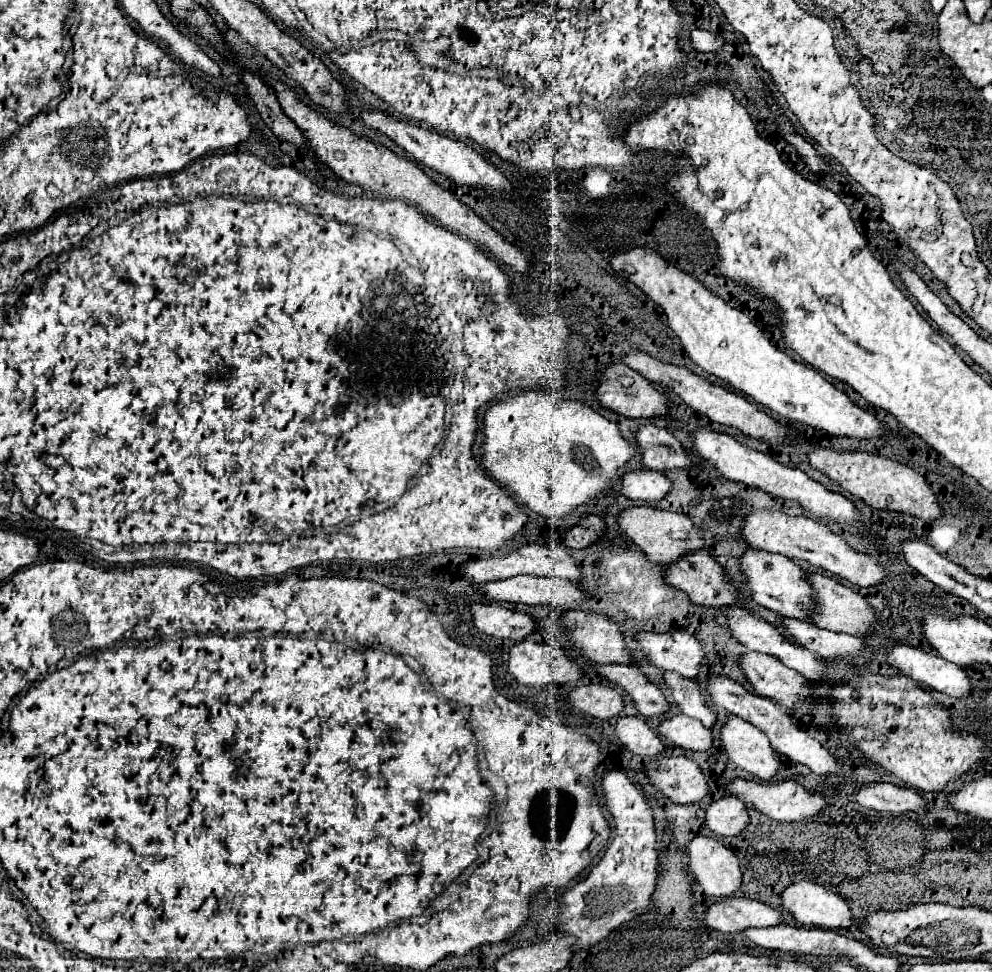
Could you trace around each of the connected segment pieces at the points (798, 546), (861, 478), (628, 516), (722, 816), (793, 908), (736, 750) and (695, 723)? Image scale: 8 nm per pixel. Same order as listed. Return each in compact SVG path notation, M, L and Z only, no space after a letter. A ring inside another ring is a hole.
M774 509L754 511L754 513L748 513L744 517L740 535L752 549L806 559L812 565L822 567L832 575L840 575L840 577L844 577L850 583L860 585L860 587L878 585L884 579L884 569L878 565L878 561L874 557L854 551L840 535L832 533L828 525L818 523L806 515L792 517L792 515L786 515L782 511L774 511Z
M814 447L814 451L808 453L808 461L814 469L826 473L830 479L838 481L846 491L864 499L874 509L904 511L924 521L934 521L942 511L932 489L928 487L928 483L920 473L902 463L890 461L882 455L866 451L834 451L826 447Z
M626 507L620 511L616 521L618 521L618 531L628 539L632 539L644 551L644 555L654 563L670 563L688 551L704 547L704 541L696 525L682 513L662 511L654 507Z
M722 797L714 799L704 811L704 825L722 837L734 837L748 825L748 813L740 799Z
M810 881L788 885L780 893L780 899L786 913L804 927L840 929L860 923L856 919L852 921L852 913L840 895Z
M732 713L726 715L720 731L720 743L726 751L728 763L748 771L760 781L770 781L780 769L780 761L770 747L768 737Z
M686 715L662 719L658 725L658 735L662 735L666 743L674 743L684 751L706 751L712 747L712 731L706 729L698 719Z

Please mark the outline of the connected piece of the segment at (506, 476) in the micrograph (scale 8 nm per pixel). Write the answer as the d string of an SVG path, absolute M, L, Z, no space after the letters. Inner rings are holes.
M522 389L486 411L480 451L484 469L494 481L522 499L520 503L548 517L566 517L576 505L602 497L608 491L608 479L632 457L634 447L622 437L618 423L608 421L588 405L574 399L562 399L548 389Z

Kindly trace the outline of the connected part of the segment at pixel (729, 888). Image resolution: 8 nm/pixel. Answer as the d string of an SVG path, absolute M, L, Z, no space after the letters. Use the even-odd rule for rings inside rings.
M696 835L688 841L686 853L690 859L688 869L694 873L698 885L708 897L720 899L738 891L742 877L738 859L720 841L706 835Z

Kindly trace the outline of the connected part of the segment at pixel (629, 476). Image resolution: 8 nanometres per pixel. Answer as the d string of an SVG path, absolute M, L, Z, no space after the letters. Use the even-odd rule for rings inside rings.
M636 469L636 471L626 471L622 475L622 497L630 499L640 499L640 501L660 501L668 491L672 483L662 471L652 471L652 469Z

